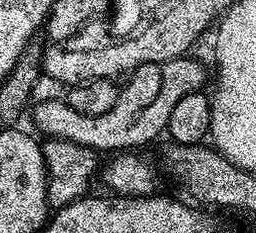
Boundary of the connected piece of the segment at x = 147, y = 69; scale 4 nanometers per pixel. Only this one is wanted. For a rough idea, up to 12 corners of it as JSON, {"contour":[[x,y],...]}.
{"contour":[[192,56],[142,64],[110,112],[31,107],[45,139],[132,152],[168,129],[208,74]]}

